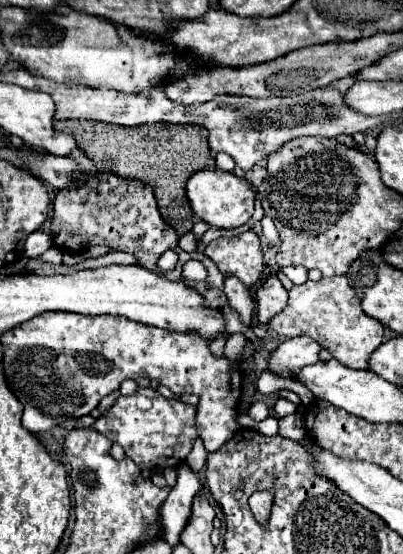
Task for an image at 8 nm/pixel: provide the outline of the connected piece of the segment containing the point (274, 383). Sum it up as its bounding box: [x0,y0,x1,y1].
[256,370,315,406]

